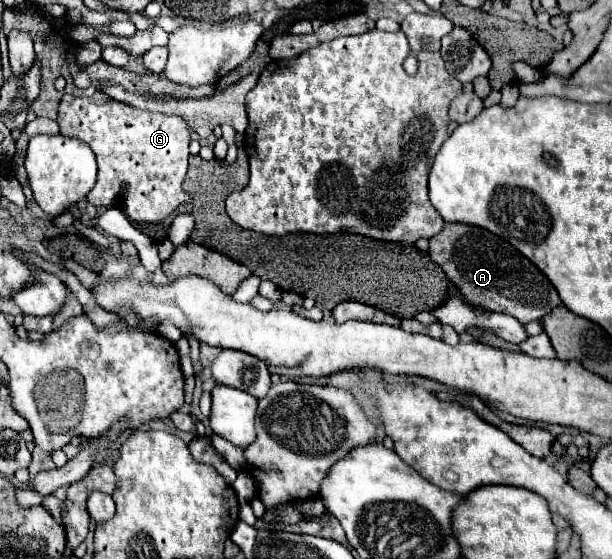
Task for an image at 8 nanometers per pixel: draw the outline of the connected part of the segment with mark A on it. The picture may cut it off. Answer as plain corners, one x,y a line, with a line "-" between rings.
448,222
442,232
430,238
430,258
442,266
446,276
456,284
468,304
486,312
510,314
522,324
542,320
562,300
550,280
524,254
510,246
504,238
470,224

